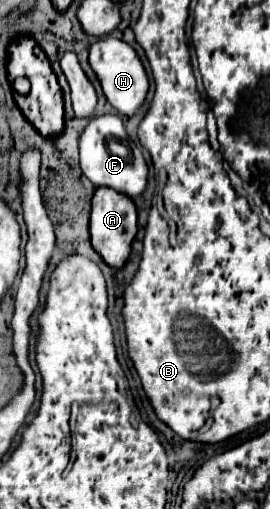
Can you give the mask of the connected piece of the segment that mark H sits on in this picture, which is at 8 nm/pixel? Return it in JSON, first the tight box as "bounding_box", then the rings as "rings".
{"bounding_box":[89,37,149,117],"rings":[[[117,37],[101,39],[101,41],[93,43],[89,49],[89,65],[95,71],[95,75],[99,77],[107,101],[121,115],[125,115],[125,117],[135,115],[137,109],[143,105],[147,91],[149,91],[149,77],[145,73],[145,67],[139,61],[135,49]]]}

